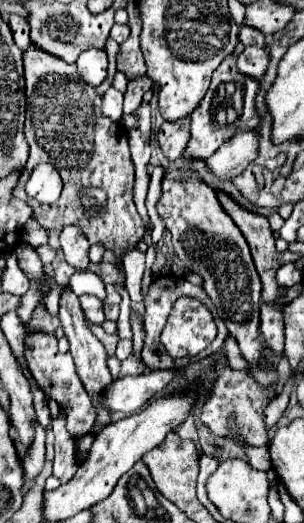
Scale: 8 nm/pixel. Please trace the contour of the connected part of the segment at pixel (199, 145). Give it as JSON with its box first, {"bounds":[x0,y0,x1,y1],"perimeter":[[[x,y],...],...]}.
{"bounds":[184,53,262,159],"perimeter":[[[232,53],[232,55],[228,55],[228,59],[224,59],[224,63],[220,63],[220,67],[212,75],[210,89],[206,91],[204,99],[200,101],[200,107],[196,107],[196,111],[192,113],[192,131],[190,131],[192,137],[190,137],[190,143],[184,151],[186,157],[206,159],[224,141],[232,139],[234,133],[248,131],[248,129],[260,125],[262,119],[260,119],[256,105],[254,105],[256,95],[260,91],[260,81],[252,79],[248,75],[240,75],[240,71],[236,67],[236,59],[238,59],[238,55]]]}

